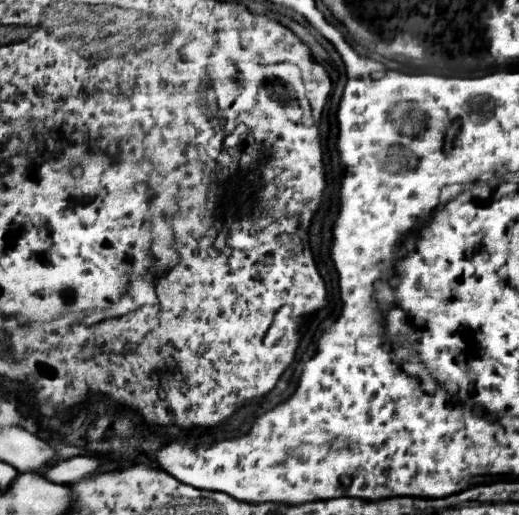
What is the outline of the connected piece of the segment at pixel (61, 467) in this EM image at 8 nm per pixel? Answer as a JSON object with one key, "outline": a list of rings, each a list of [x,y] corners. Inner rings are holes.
{"outline":[[[71,457],[71,459],[61,459],[53,463],[43,477],[53,481],[53,483],[73,483],[77,479],[85,479],[93,475],[99,467],[99,461],[93,457]]]}

